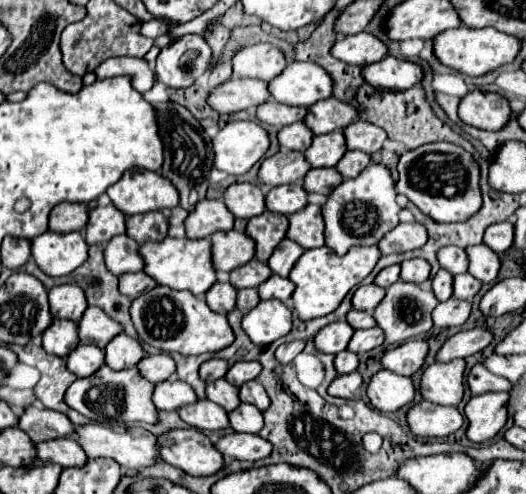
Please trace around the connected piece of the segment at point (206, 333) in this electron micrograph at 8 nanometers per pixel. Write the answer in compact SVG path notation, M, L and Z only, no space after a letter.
M155 286L153 290L133 298L129 314L141 342L155 346L163 352L179 352L185 356L205 354L217 352L233 342L233 330L225 314L213 312L201 296L193 296L185 290Z

